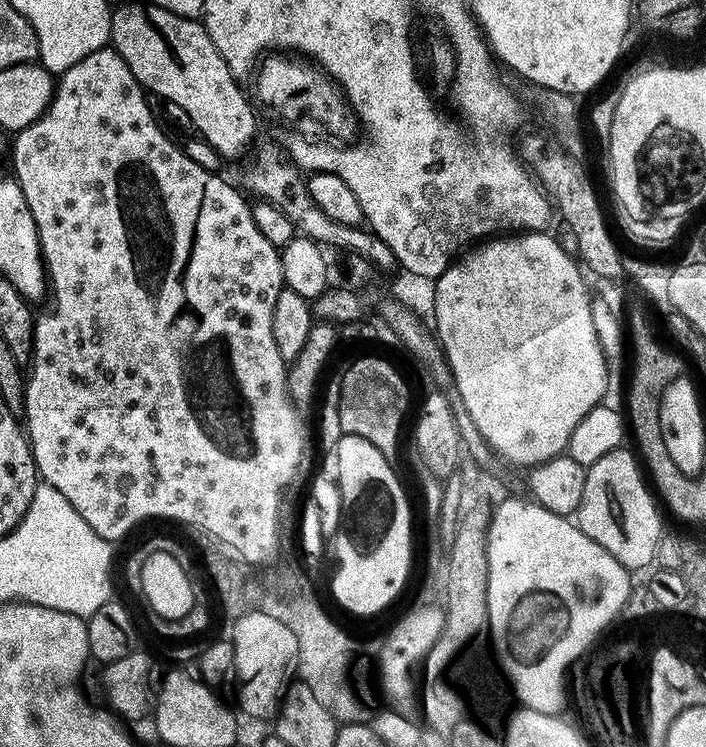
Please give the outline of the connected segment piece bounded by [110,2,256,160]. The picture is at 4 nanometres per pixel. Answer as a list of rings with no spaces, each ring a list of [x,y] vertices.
[[[128,2],[120,7],[116,6],[112,11],[110,42],[141,88],[180,108],[199,131],[199,137],[214,146],[223,159],[236,158],[251,149],[256,132],[254,110],[238,86],[237,77],[233,75],[229,64],[222,58],[199,19],[174,14],[164,7],[158,7],[155,2]]]

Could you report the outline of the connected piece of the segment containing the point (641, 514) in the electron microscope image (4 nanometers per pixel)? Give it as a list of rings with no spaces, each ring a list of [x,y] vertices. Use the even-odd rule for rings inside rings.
[[[618,447],[586,468],[586,490],[582,490],[582,502],[575,510],[574,523],[586,538],[598,542],[620,565],[635,570],[655,561],[656,552],[662,546],[662,535],[657,497],[648,484],[644,485],[646,476],[641,461],[635,456],[636,461],[626,449]]]

